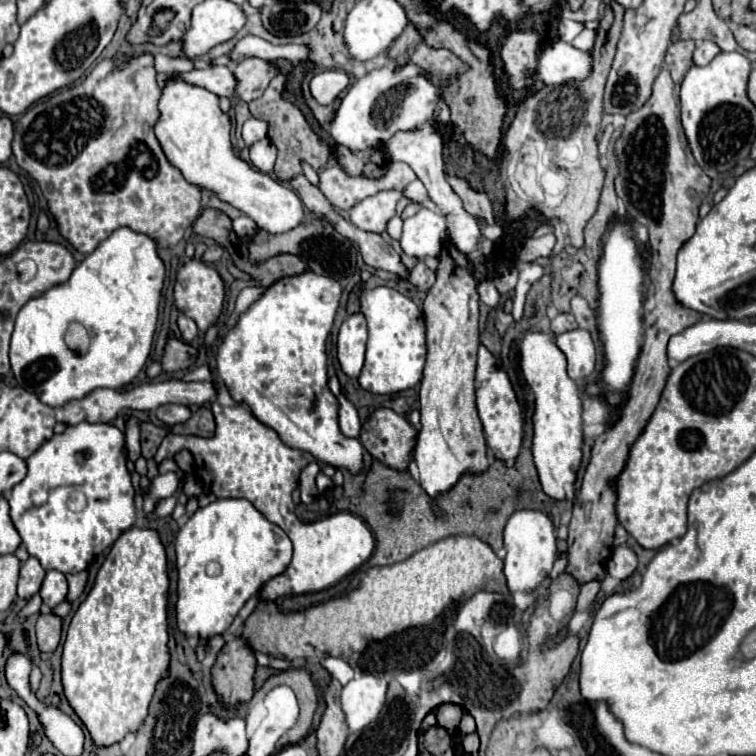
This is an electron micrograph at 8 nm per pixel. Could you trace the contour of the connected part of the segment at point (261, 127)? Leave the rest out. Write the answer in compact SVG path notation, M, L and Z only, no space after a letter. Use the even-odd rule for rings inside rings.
M249 118L249 120L243 124L241 136L243 136L243 140L245 140L245 146L255 144L257 140L261 140L261 138L267 136L267 122L257 120L257 118Z

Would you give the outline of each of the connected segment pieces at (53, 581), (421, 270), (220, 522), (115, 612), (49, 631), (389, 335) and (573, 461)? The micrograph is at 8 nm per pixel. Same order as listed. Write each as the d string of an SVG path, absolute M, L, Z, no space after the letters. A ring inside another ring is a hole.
M49 570L43 584L41 584L41 598L45 602L45 606L53 608L57 606L59 602L65 600L67 596L67 580L65 580L65 574L57 572L57 570Z
M417 260L417 264L415 264L415 268L411 268L409 270L409 274L407 274L407 282L409 284L413 284L417 290L429 290L433 284L435 284L435 272L433 270L429 270L425 264L423 264L423 260Z
M223 498L199 508L181 526L175 550L179 570L177 630L187 638L201 640L223 634L245 602L291 562L289 536L243 498ZM207 564L217 564L217 574L207 574Z
M131 526L113 542L105 562L95 576L91 592L81 602L69 624L61 662L63 688L71 708L83 720L97 746L111 746L123 740L127 732L135 732L143 724L151 696L155 692L155 684L167 674L167 590L167 556L159 540L159 532L151 528Z
M45 612L39 616L37 624L37 646L41 652L53 652L61 638L61 618L53 616L51 612Z
M379 286L361 294L361 312L369 324L369 342L359 384L373 394L395 394L419 384L425 366L425 318L417 304L395 288Z
M527 330L519 342L519 366L529 390L535 396L533 410L533 460L539 480L547 496L555 500L565 498L565 484L575 482L575 470L581 464L581 398L575 380L567 376L565 354L555 344L555 334L541 330Z

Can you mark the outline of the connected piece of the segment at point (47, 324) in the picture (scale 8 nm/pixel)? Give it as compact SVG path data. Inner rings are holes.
M131 228L115 230L99 248L89 254L71 274L65 284L49 288L43 296L29 300L17 314L15 330L11 336L9 360L11 370L19 386L37 392L39 400L51 408L59 408L71 400L79 400L91 394L95 388L121 388L129 384L145 366L153 334L157 326L159 298L165 278L165 266L157 256L157 244ZM71 322L79 322L87 328L91 344L85 352L77 352L65 344L65 332Z

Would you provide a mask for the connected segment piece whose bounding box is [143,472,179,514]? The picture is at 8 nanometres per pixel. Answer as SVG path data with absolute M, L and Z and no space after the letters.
M167 472L167 474L155 476L153 482L151 482L151 490L145 496L145 506L143 506L145 514L151 514L159 500L173 496L177 490L179 490L179 478L177 478L175 472Z

